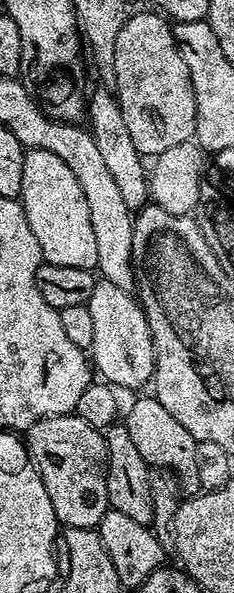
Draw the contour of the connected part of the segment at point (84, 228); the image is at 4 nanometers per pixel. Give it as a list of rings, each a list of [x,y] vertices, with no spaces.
[[[28,149],[23,158],[23,180],[19,199],[21,209],[27,214],[27,222],[39,241],[44,263],[75,266],[75,270],[96,269],[99,253],[95,233],[91,230],[87,198],[83,198],[83,186],[79,186],[79,178],[71,174],[63,158],[51,154],[51,150]]]

